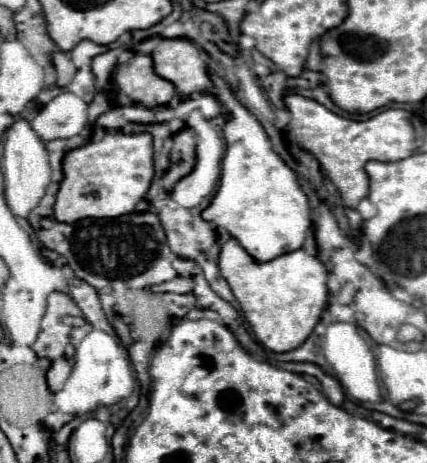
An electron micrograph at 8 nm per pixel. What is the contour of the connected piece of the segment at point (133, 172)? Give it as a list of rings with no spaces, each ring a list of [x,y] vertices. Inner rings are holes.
[[[105,134],[99,142],[71,150],[63,162],[63,182],[57,192],[55,218],[73,224],[81,218],[117,218],[135,210],[145,198],[153,180],[153,140],[151,134]]]

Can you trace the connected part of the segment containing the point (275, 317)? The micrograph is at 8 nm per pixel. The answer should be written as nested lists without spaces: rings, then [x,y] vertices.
[[[229,238],[219,254],[219,270],[241,304],[245,321],[255,338],[273,352],[299,348],[313,332],[327,306],[327,266],[303,248],[269,262],[253,260],[235,238]]]

